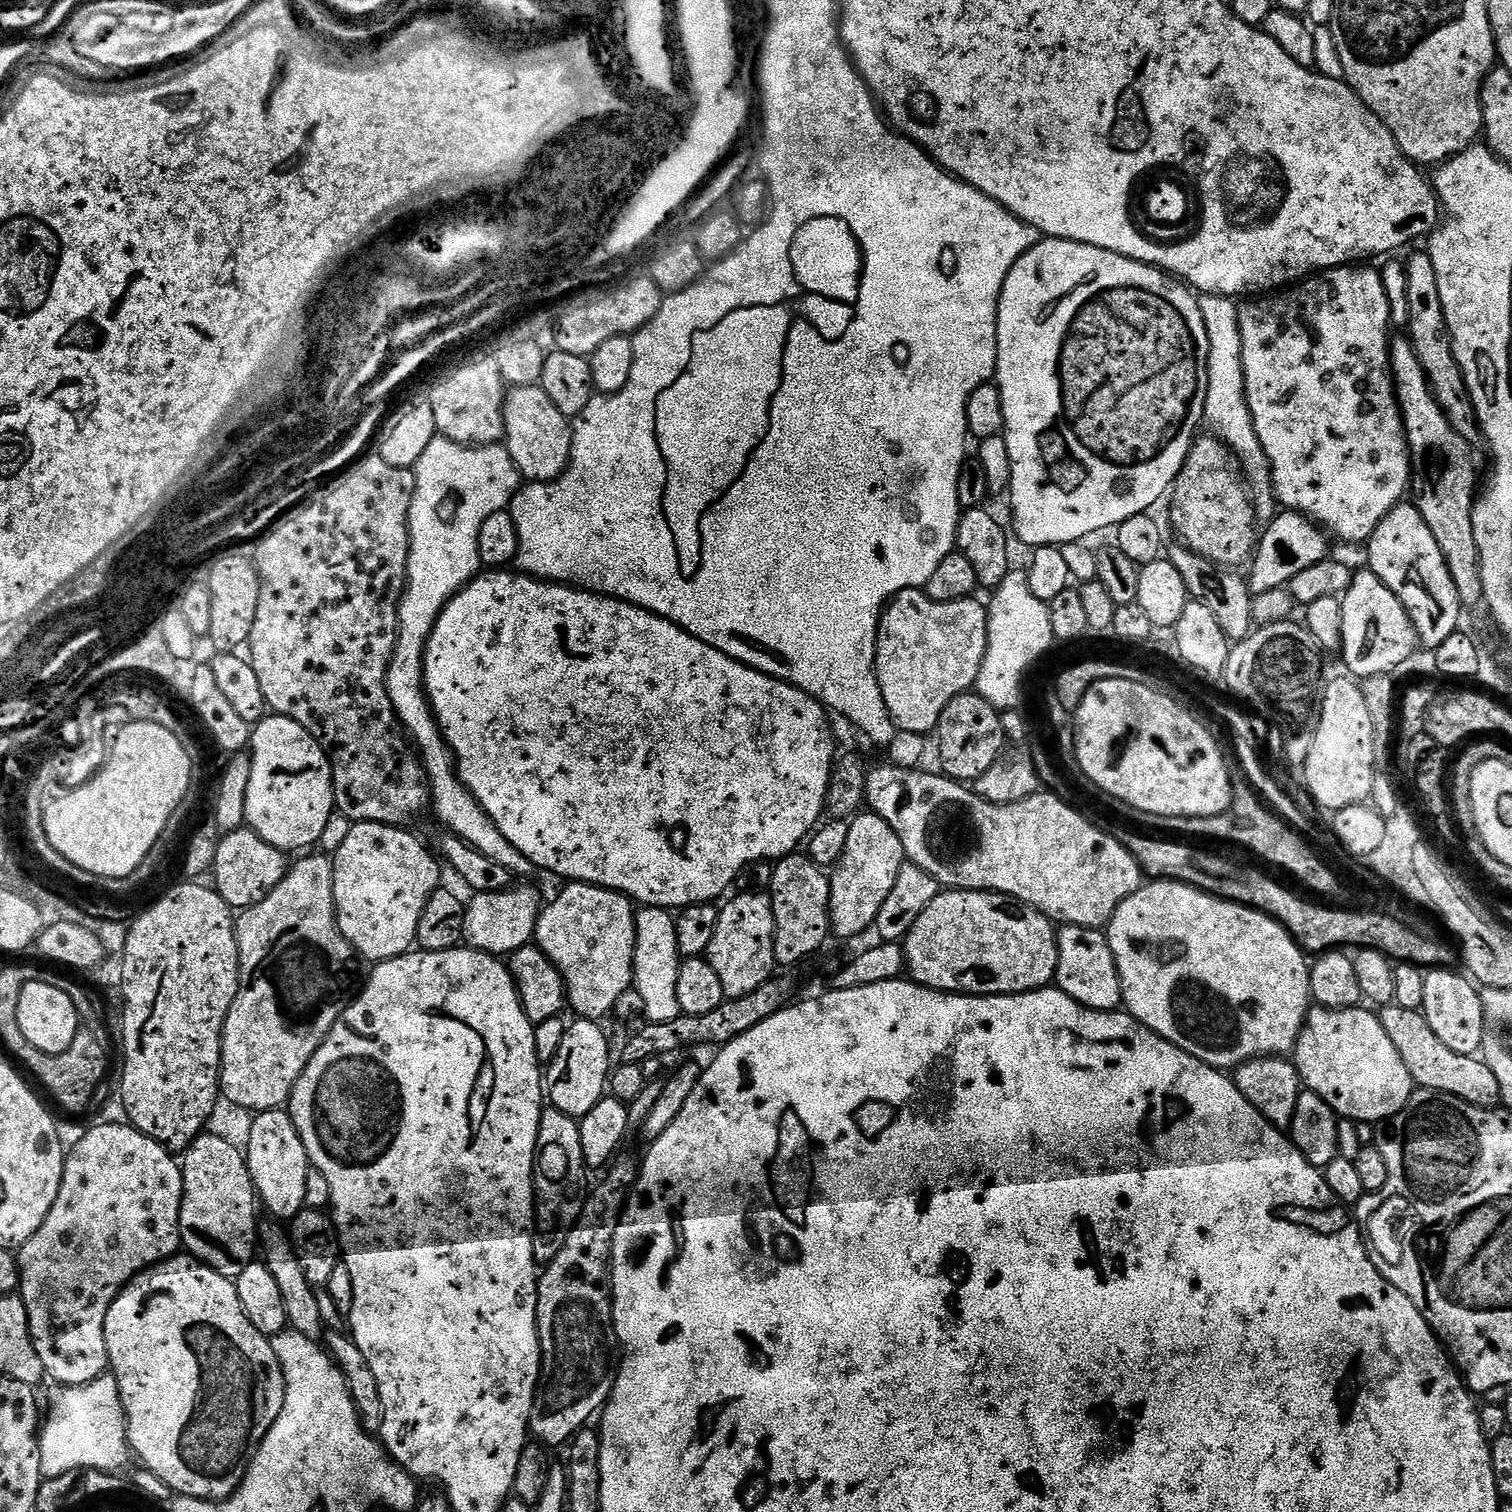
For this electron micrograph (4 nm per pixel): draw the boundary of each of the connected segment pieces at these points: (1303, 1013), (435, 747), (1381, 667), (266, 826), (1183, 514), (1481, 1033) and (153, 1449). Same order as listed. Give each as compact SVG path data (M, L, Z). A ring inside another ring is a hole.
M1152 880L1117 906L1111 922L1106 926L1106 935L1110 950L1114 954L1114 962L1118 966L1123 1007L1137 1022L1144 1024L1154 1034L1186 1050L1186 1054L1198 1058L1203 1064L1209 1064L1212 1068L1235 1070L1247 1060L1259 1056L1283 1057L1295 1049L1296 1039L1302 1030L1305 1018L1308 1017L1308 1009L1313 1003L1310 990L1310 960L1304 949L1292 941L1292 935L1277 920L1271 920L1253 908L1243 908L1242 905L1232 904L1229 900L1208 896L1189 884L1178 883L1177 880Z
M437 435L436 439L430 442L430 446L426 446L426 451L423 452L422 458L418 458L414 471L416 489L408 515L408 583L404 595L400 597L400 628L396 631L396 649L391 662L388 663L388 697L400 720L401 728L404 729L416 755L420 757L420 763L424 765L430 808L431 811L436 811L437 818L444 823L443 827L459 840L474 846L474 850L486 854L486 858L494 858L494 862L506 866L506 870L510 870L517 877L528 876L534 872L534 865L500 833L486 810L482 810L480 803L472 797L468 787L456 775L456 761L452 749L441 736L440 727L436 725L436 718L428 706L428 696L424 693L424 644L432 633L436 617L448 605L449 600L457 592L461 592L471 580L475 580L481 571L478 538L482 524L492 514L505 511L511 505L512 499L522 487L522 477L514 466L514 458L510 458L507 447L500 444L459 444L441 435Z
M1371 570L1357 571L1352 585L1345 590L1340 601L1342 606L1342 642L1340 652L1344 664L1353 677L1363 678L1374 674L1396 672L1402 662L1417 655L1416 628L1408 611L1398 598L1377 578Z
M268 714L252 728L250 755L250 786L246 786L244 811L247 827L285 854L319 845L322 830L326 830L336 807L328 753L298 722Z
M1211 434L1193 440L1186 462L1170 489L1171 500L1172 528L1180 535L1183 547L1221 566L1240 566L1236 564L1244 559L1245 563L1253 555L1258 543L1256 508L1239 460L1221 440Z
M1438 968L1429 971L1424 977L1426 991L1422 998L1423 1013L1430 1030L1442 1038L1445 1046L1450 1046L1457 1054L1476 1056L1483 1049L1486 1035L1484 1007L1477 985L1467 975L1459 976L1456 970Z
M177 1254L169 1260L153 1263L143 1272L137 1271L128 1285L114 1298L110 1310L106 1314L106 1350L108 1351L108 1367L113 1378L117 1380L118 1392L121 1395L122 1406L127 1420L127 1443L129 1449L141 1460L147 1471L153 1472L164 1484L165 1489L182 1496L193 1496L199 1500L227 1500L233 1496L240 1486L240 1481L246 1471L246 1457L249 1455L248 1443L259 1446L268 1433L270 1416L264 1413L264 1403L277 1399L278 1388L272 1384L259 1384L256 1380L283 1381L284 1370L272 1349L272 1341L263 1336L246 1318L246 1310L242 1310L242 1301L238 1299L238 1290L229 1277L216 1272L201 1260L191 1254Z

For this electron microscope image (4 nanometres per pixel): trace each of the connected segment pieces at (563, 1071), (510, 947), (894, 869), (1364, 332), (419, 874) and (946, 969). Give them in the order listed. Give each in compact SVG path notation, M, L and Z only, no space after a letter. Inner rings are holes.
M573 1019L567 1025L565 1036L557 1053L546 1068L546 1100L551 1107L562 1110L562 1114L570 1114L577 1118L590 1114L594 1106L604 1099L606 1089L610 1084L610 1063L608 1064L608 1036L600 1029L601 1025L595 1020Z
M513 886L500 892L478 892L467 901L464 910L463 943L479 952L507 958L514 950L533 943L542 899L532 888Z
M857 813L848 825L849 837L842 858L833 867L831 882L831 933L840 938L854 938L875 925L878 910L890 894L901 866L906 862L904 847L898 834L880 815Z
M1345 266L1329 268L1319 274L1313 274L1283 290L1271 294L1260 294L1248 298L1238 307L1238 330L1242 336L1242 370L1244 371L1244 389L1246 402L1262 442L1268 464L1272 468L1272 491L1276 499L1289 512L1301 512L1328 533L1329 537L1345 540L1348 544L1363 545L1374 534L1378 522L1390 514L1395 504L1405 499L1410 488L1412 464L1408 451L1408 438L1404 431L1404 420L1400 417L1400 408L1396 403L1396 389L1392 383L1392 365L1390 363L1390 335L1388 328L1392 324L1390 306L1386 302L1386 290L1382 290L1382 278L1379 271L1368 266Z
M374 822L353 823L350 834L346 834L346 842L338 846L331 861L336 925L342 938L346 938L346 942L350 942L350 946L356 951L357 957L365 961L368 959L372 960L371 962L379 962L392 960L396 956L413 951L422 910L433 892L442 884L442 864L435 855L433 856L428 853L427 846L418 837L411 836L403 827Z
M944 890L926 910L922 910L922 915L918 917L918 922L902 941L904 951L904 963L906 972L915 983L924 988L933 988L936 992L947 992L949 994L967 994L970 996L1010 996L1018 992L1034 992L1037 988L1049 987L1056 979L1056 967L1058 966L1058 942L1056 934L1058 928L1053 921L1044 916L1037 908L1031 908L1029 904L1016 900L1013 896L1004 896L1001 892L974 892L971 890Z

